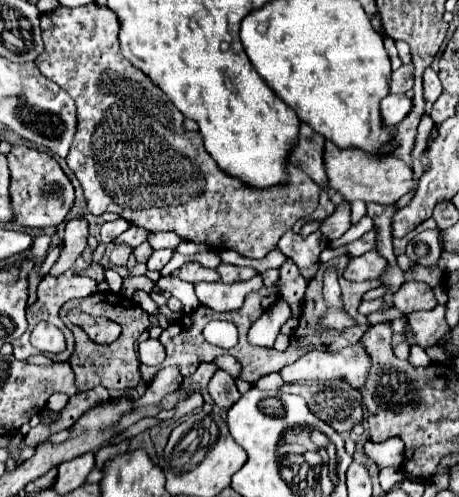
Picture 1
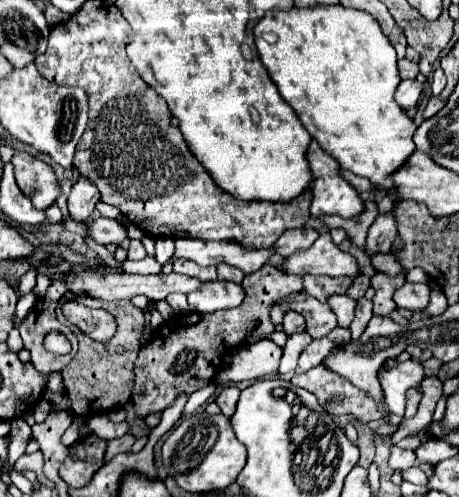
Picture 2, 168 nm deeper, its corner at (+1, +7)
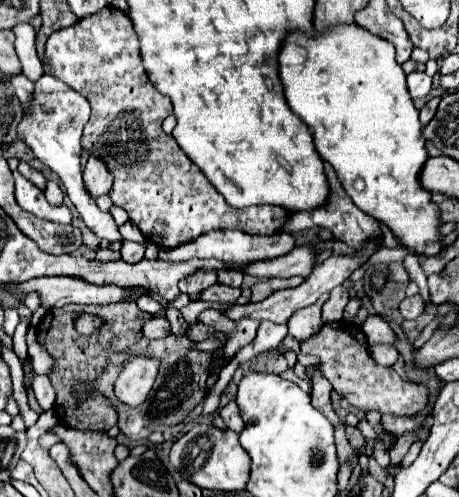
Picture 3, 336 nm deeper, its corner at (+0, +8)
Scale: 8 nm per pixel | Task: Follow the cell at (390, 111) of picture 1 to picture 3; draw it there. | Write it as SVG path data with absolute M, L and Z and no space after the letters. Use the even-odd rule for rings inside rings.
M412 72L408 74L408 90L412 98L422 98L432 90L432 78L424 72Z

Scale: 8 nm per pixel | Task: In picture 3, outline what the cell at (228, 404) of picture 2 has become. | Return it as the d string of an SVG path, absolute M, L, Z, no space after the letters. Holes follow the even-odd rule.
M230 400L224 408L220 408L220 416L222 416L224 424L226 424L230 430L234 430L234 432L240 432L240 430L242 430L244 422L242 422L242 418L240 418L236 400Z

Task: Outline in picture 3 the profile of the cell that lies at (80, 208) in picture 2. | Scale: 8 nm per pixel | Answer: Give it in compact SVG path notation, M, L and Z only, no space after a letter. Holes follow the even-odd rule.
M96 156L88 158L88 164L84 168L84 184L92 200L108 194L108 190L112 188L112 174L108 172L106 164L102 164L102 160L98 160Z

